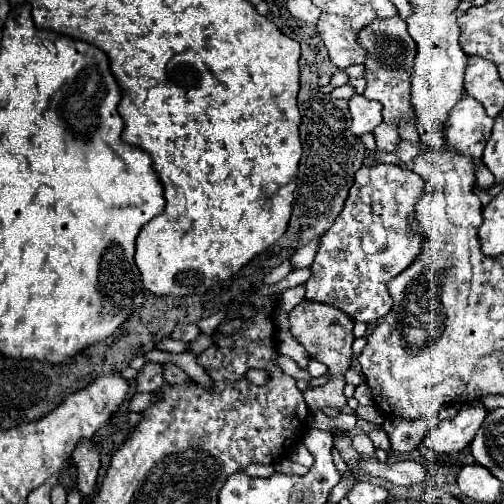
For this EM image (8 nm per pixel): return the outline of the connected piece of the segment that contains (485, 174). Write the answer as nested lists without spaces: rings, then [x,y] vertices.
[[[482,165],[480,169],[476,169],[476,185],[478,185],[480,189],[488,189],[488,187],[495,185],[494,176],[484,165]]]

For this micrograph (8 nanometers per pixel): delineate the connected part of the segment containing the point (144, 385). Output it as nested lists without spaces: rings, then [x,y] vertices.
[[[146,363],[142,371],[134,379],[136,393],[148,393],[148,391],[158,391],[164,385],[162,379],[162,365],[160,363]]]

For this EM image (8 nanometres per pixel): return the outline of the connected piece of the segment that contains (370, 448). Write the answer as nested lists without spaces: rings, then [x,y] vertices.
[[[356,433],[356,435],[352,437],[352,447],[354,447],[360,455],[364,455],[364,457],[372,457],[372,455],[374,455],[374,443],[370,441],[370,437],[368,437],[366,433]]]

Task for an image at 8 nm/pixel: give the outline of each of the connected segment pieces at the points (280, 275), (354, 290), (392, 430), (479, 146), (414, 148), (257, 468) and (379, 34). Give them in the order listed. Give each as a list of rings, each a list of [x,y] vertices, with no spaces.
[[[286,259],[286,261],[282,261],[280,265],[276,265],[276,267],[264,277],[264,283],[266,283],[266,285],[274,285],[274,283],[282,281],[290,271],[292,271],[292,263],[290,263],[290,259]]]
[[[374,165],[374,167],[362,167],[356,173],[354,185],[350,189],[350,195],[344,203],[342,213],[336,217],[334,225],[322,235],[320,249],[312,263],[312,277],[306,281],[306,299],[328,303],[332,307],[338,307],[346,315],[350,315],[354,321],[364,321],[368,325],[374,325],[378,319],[386,317],[392,307],[392,297],[386,289],[386,283],[400,275],[404,269],[412,265],[412,261],[418,259],[418,255],[424,251],[426,239],[418,235],[418,221],[416,221],[416,203],[426,193],[426,181],[398,165]]]
[[[388,417],[384,421],[384,431],[388,433],[390,453],[392,457],[408,455],[418,449],[420,441],[440,423],[440,419],[416,419],[416,421],[392,421]]]
[[[466,95],[450,111],[444,131],[446,131],[448,143],[456,151],[472,159],[478,159],[482,157],[482,151],[492,135],[492,125],[494,125],[494,119],[488,117],[482,103]]]
[[[400,141],[396,155],[402,159],[402,163],[404,163],[406,167],[410,167],[410,165],[412,165],[412,159],[414,159],[420,151],[422,151],[420,143],[418,143],[418,145],[412,145],[412,143],[408,143],[408,141]]]
[[[254,463],[254,465],[246,467],[244,471],[252,477],[270,477],[270,475],[274,475],[274,467],[272,465],[262,465],[262,463]]]
[[[398,15],[390,17],[388,21],[374,21],[372,25],[368,25],[368,29],[364,29],[364,33],[360,33],[360,43],[364,43],[364,49],[368,49],[368,61],[364,63],[368,87],[364,95],[382,103],[384,123],[400,125],[412,121],[416,117],[416,111],[410,103],[410,75],[416,57],[416,43],[408,35],[406,23]]]

